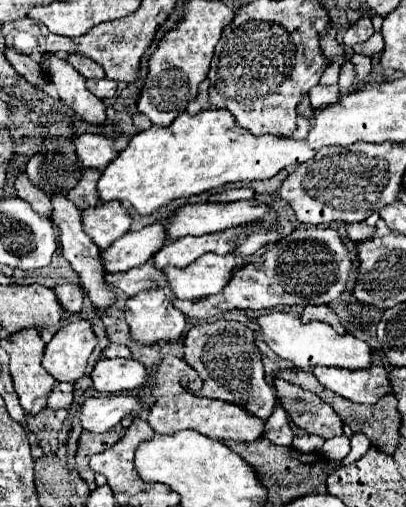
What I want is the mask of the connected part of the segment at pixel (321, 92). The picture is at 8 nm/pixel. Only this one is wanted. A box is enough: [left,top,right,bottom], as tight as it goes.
[309,85,339,109]

